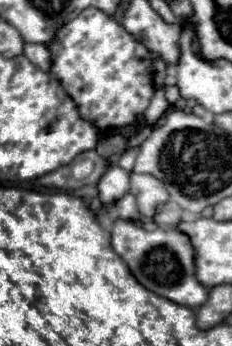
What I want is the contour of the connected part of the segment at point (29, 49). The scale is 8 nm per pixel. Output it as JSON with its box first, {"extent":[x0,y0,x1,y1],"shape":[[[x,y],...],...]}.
{"extent":[23,44,49,70],"shape":[[[25,44],[23,46],[23,56],[29,58],[41,70],[49,70],[49,52],[43,44]]]}

